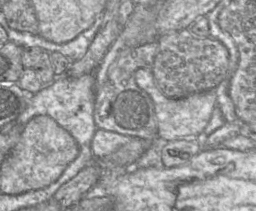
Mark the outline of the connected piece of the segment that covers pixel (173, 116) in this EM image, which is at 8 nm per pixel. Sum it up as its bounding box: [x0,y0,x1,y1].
[135,69,217,142]

